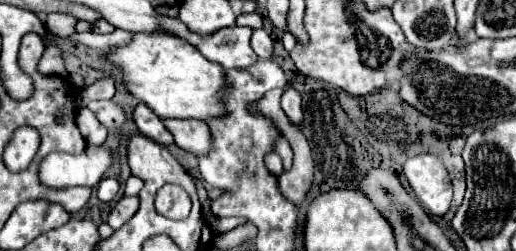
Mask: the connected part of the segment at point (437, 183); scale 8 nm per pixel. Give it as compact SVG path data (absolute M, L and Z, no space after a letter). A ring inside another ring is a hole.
M415 155L405 161L403 173L423 209L437 217L443 217L449 211L453 185L439 157Z

